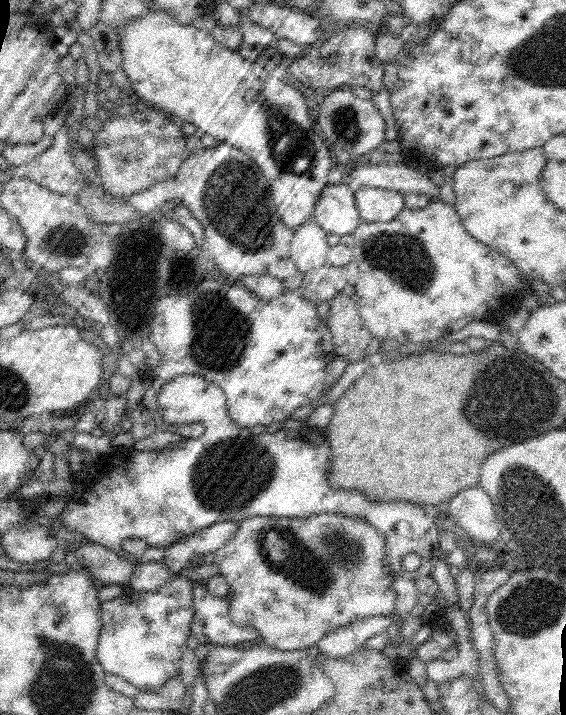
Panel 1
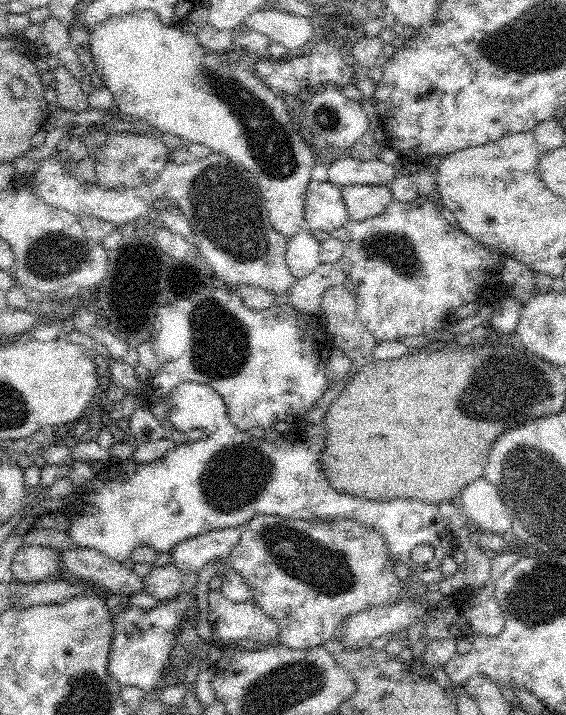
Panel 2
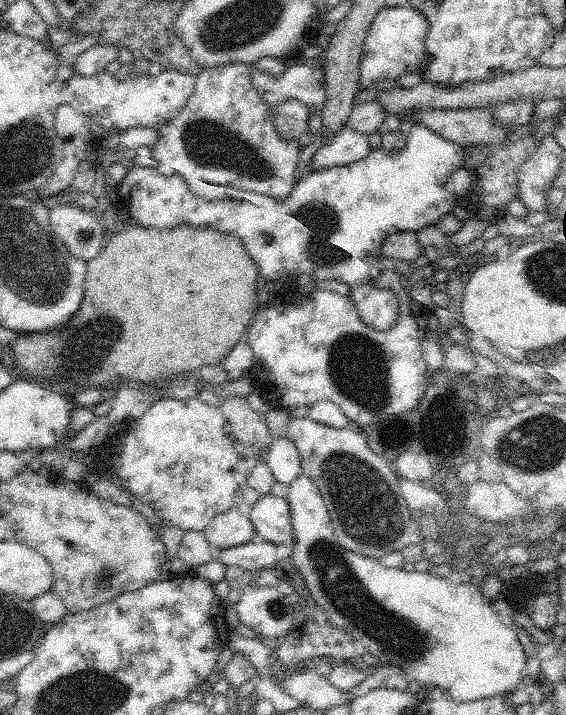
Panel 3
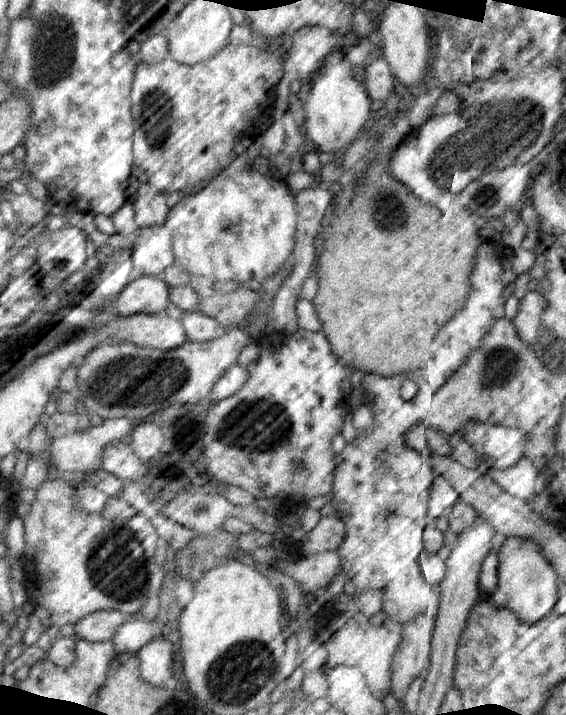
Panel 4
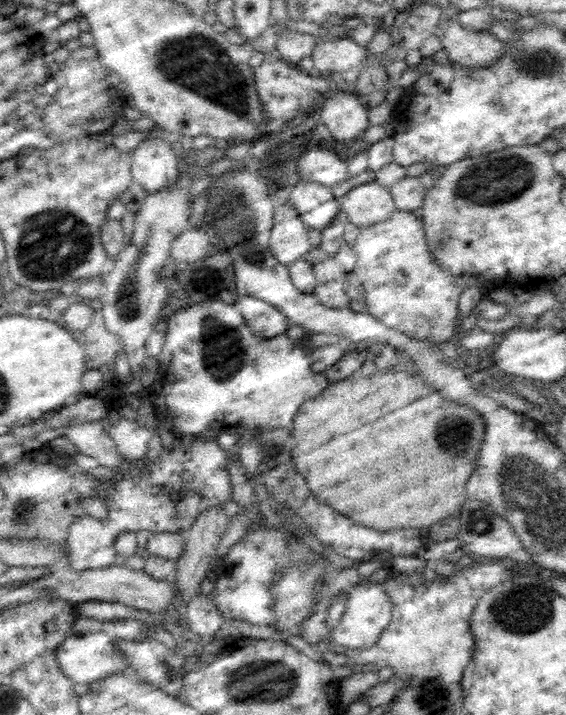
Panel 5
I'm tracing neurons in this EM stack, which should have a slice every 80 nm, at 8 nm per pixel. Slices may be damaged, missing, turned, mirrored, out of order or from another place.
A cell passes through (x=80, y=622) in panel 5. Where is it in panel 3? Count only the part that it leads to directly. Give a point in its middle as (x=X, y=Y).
(x=395, y=44)

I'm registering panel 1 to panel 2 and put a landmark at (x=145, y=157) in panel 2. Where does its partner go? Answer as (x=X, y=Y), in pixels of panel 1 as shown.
(x=157, y=149)

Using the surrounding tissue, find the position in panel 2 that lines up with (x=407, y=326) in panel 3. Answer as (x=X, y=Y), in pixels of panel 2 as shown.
(x=168, y=386)

